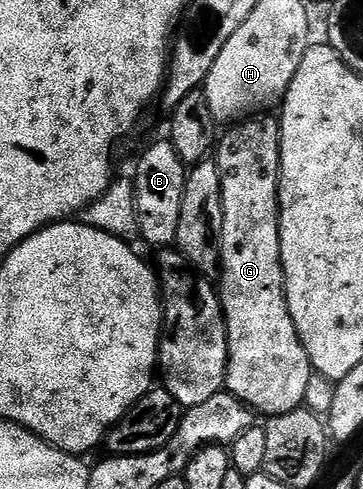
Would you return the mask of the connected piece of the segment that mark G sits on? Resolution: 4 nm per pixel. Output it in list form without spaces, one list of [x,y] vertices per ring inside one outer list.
[[[271,114],[253,115],[226,130],[228,132],[224,136],[222,133],[218,137],[217,151],[213,156],[221,174],[221,198],[223,199],[223,239],[219,245],[219,254],[221,257],[221,277],[223,276],[221,303],[223,305],[223,317],[227,323],[227,382],[225,388],[226,391],[232,392],[242,404],[252,408],[256,414],[263,415],[264,412],[264,417],[270,418],[285,415],[297,408],[304,407],[305,389],[309,387],[309,378],[313,374],[309,354],[297,334],[297,326],[293,326],[293,318],[289,314],[289,306],[287,305],[287,292],[283,288],[283,259],[281,258],[281,238],[279,237],[279,159],[281,158],[279,121]]]

